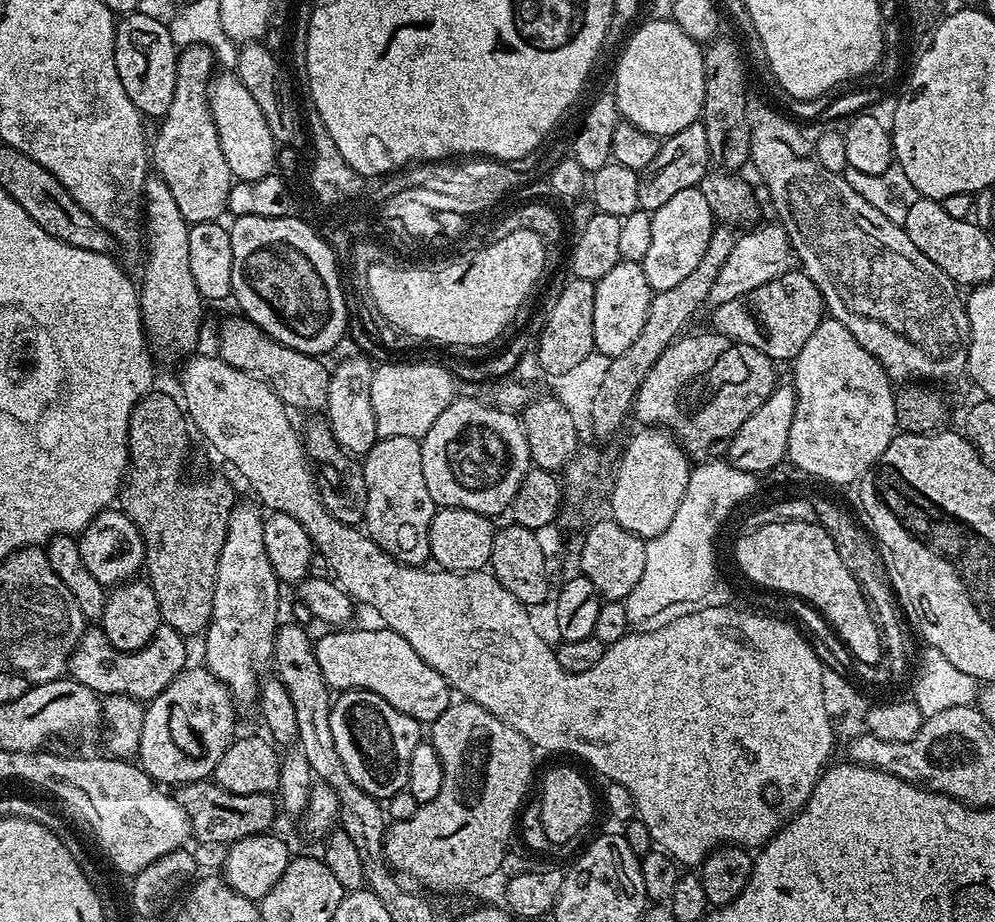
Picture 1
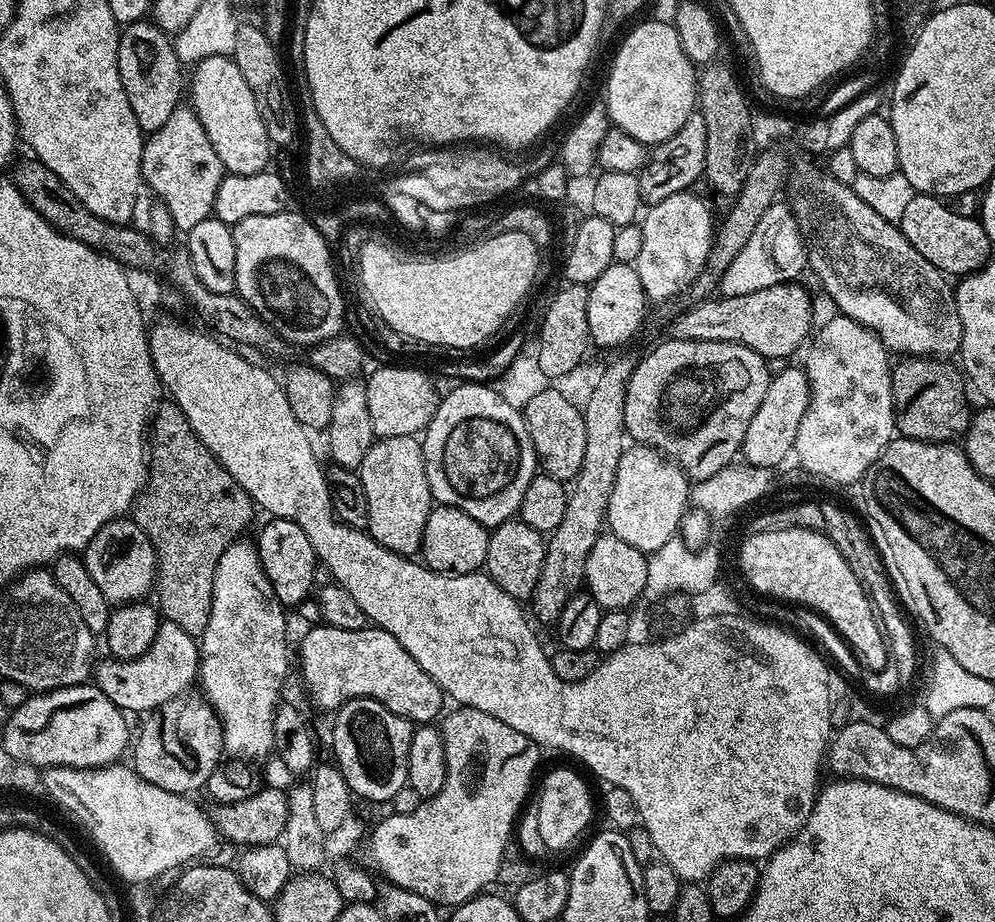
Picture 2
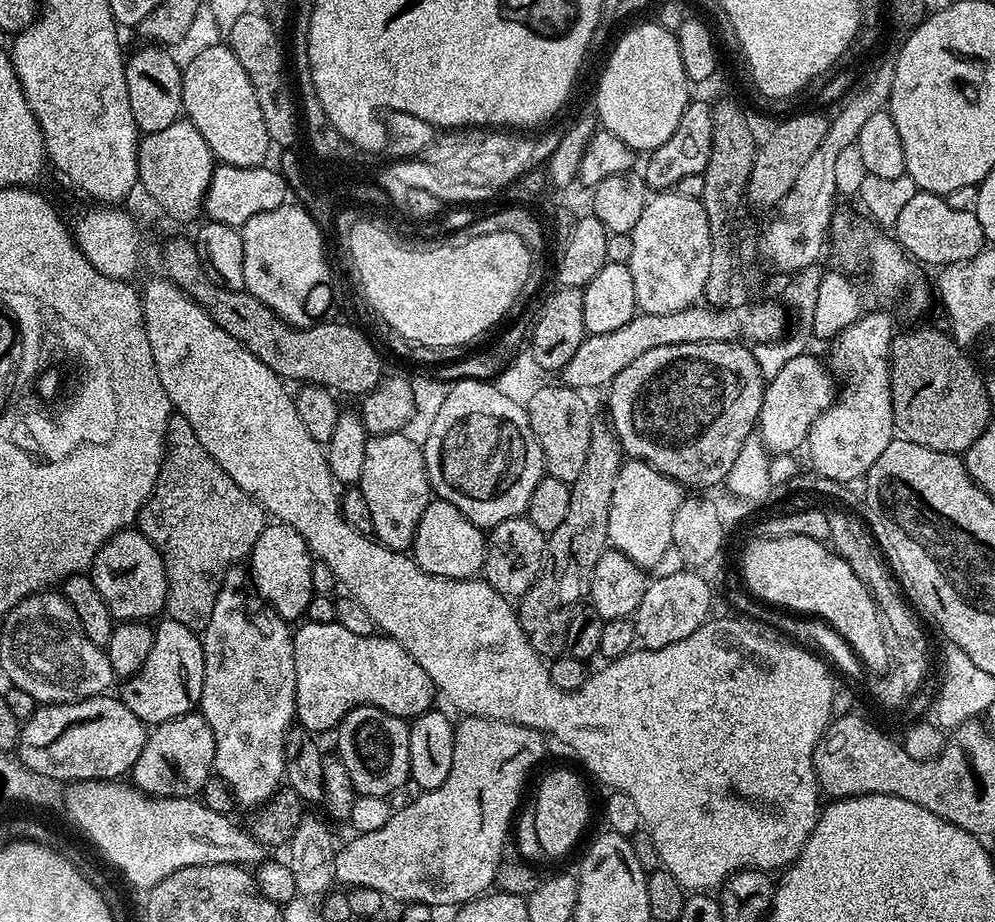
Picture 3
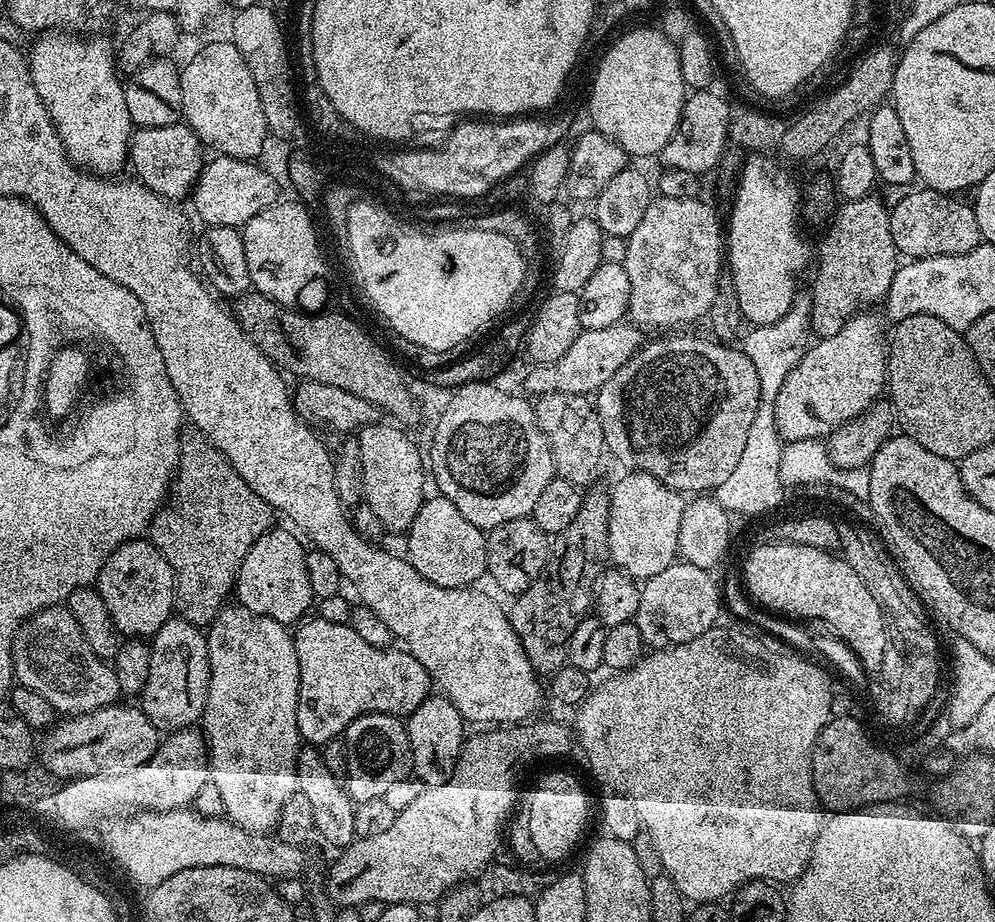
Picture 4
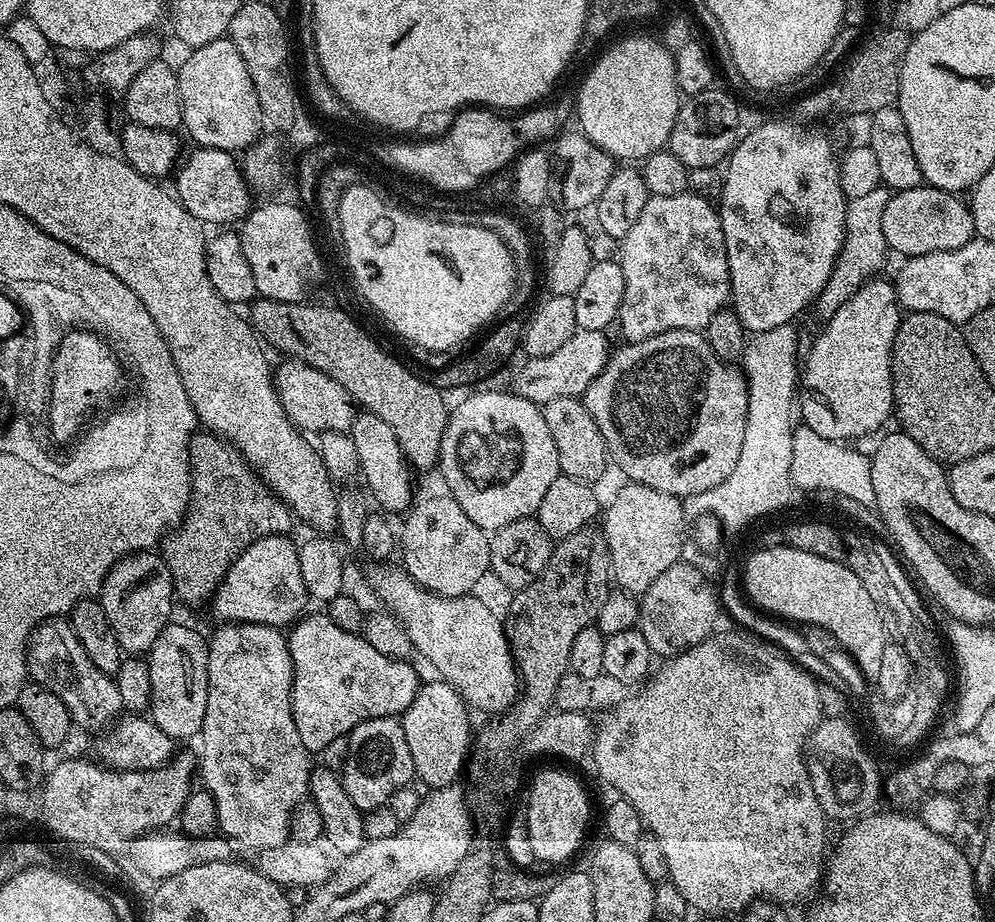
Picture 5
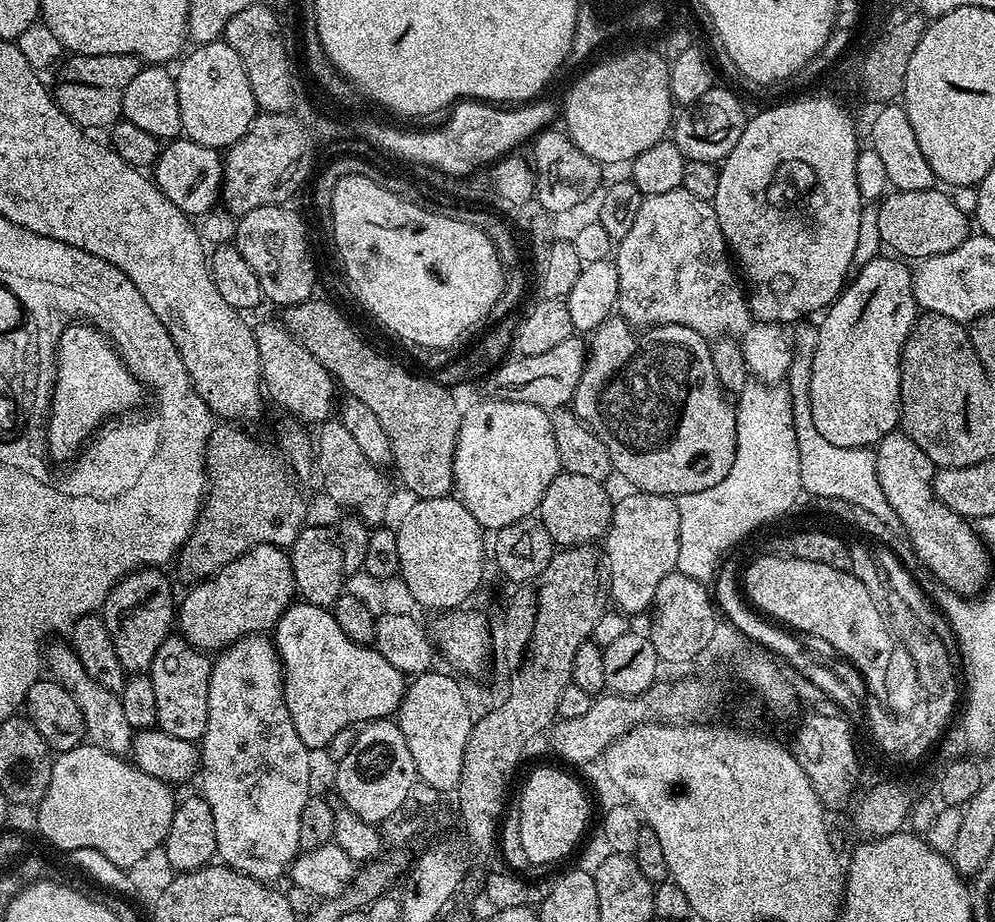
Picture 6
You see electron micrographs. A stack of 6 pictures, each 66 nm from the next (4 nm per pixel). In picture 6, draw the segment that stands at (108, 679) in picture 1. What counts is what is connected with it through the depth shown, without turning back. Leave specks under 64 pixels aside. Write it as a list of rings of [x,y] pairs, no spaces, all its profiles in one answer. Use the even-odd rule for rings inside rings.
[[[170,634],[158,646],[150,675],[154,682],[154,695],[158,702],[157,725],[161,732],[174,734],[193,742],[203,741],[210,698],[212,660],[179,634]]]

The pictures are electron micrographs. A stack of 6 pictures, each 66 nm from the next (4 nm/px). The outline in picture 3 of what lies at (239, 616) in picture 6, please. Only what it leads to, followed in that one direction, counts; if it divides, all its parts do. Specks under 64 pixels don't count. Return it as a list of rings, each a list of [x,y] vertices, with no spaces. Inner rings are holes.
[[[265,523],[262,534],[258,534],[258,542],[254,542],[252,547],[251,560],[250,584],[256,587],[257,594],[268,603],[267,607],[283,620],[299,621],[305,615],[314,595],[310,582],[314,557],[300,531],[288,524]]]

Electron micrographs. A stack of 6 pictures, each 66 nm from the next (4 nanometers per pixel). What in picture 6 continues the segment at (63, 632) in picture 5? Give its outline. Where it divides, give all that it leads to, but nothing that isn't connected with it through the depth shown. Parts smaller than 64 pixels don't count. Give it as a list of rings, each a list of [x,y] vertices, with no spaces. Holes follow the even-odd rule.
[[[49,643],[46,648],[47,675],[64,686],[74,696],[74,702],[78,702],[84,715],[84,734],[87,743],[98,746],[115,756],[127,757],[132,751],[134,730],[130,722],[126,722],[126,713],[122,711],[119,695],[106,690],[106,686],[94,682],[94,678],[86,674],[82,662],[78,662],[78,654],[72,649],[71,643],[51,644]]]

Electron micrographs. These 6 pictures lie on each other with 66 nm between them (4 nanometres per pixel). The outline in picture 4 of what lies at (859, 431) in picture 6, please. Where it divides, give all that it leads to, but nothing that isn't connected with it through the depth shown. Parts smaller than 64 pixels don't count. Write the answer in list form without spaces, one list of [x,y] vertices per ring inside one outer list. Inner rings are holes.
[[[870,311],[856,312],[832,337],[817,339],[805,350],[798,366],[786,374],[786,382],[782,382],[782,390],[778,390],[778,398],[772,403],[774,422],[778,426],[781,441],[829,437],[833,430],[844,428],[855,416],[861,416],[881,399],[886,388],[886,328],[884,332],[880,325],[881,317],[876,317]]]

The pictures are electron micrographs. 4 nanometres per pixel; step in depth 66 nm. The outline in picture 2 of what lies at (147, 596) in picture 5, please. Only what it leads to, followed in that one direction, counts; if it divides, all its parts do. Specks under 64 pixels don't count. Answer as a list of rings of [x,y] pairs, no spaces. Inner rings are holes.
[[[121,518],[106,522],[94,538],[84,547],[82,559],[90,578],[94,578],[98,590],[113,606],[135,604],[153,591],[156,583],[156,551],[150,538],[131,518]]]

